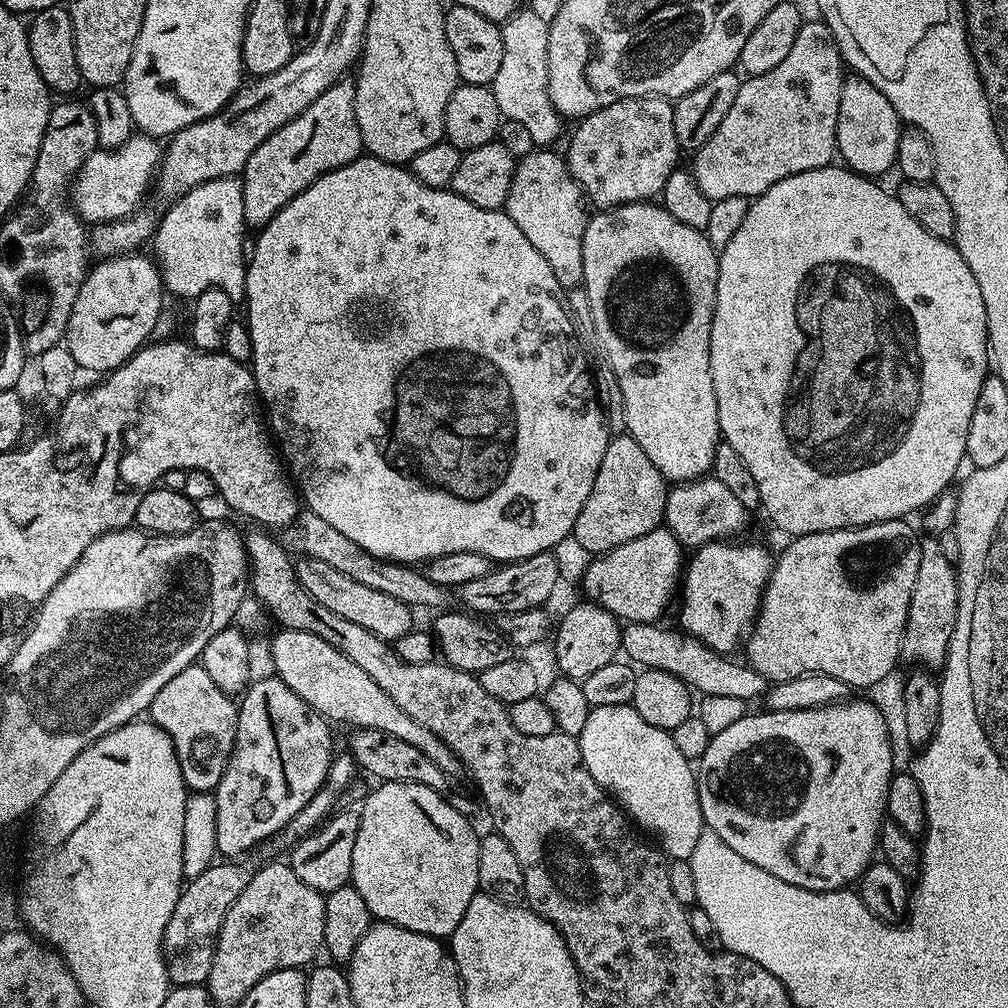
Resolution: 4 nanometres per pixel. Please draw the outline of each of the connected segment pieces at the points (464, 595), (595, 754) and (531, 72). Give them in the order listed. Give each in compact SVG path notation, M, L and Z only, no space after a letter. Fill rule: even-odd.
M545 550L542 554L526 556L519 560L501 563L493 567L491 572L487 572L482 578L474 578L474 582L466 582L458 590L458 600L460 600L465 609L472 614L481 614L485 617L509 616L522 610L534 610L535 608L544 608L547 600L556 592L556 587L560 584L560 564L555 560L551 551Z
M623 704L591 709L578 739L582 762L586 770L590 770L590 778L594 778L594 782L598 782L598 786L627 813L631 823L647 833L669 861L687 860L692 856L694 845L706 831L706 825L696 785L696 772L693 765L680 753L678 746L674 746L672 734L663 732L658 726L650 726L650 722L645 722L642 714L633 710L631 704Z
M518 10L501 25L503 56L490 87L501 115L519 121L528 129L536 146L548 146L560 134L563 119L548 92L549 21L536 12Z

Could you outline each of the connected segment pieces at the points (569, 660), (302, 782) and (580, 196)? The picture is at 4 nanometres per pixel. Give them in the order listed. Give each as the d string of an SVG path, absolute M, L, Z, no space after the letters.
M583 602L584 604L576 604L564 617L560 620L560 625L555 625L554 640L556 636L556 664L560 667L559 675L569 680L579 680L583 682L586 678L590 678L590 674L594 674L594 670L598 670L602 666L613 663L617 659L618 653L621 651L620 634L621 621L617 620L612 612L598 607L591 602Z
M267 674L259 680L249 683L242 699L238 704L236 717L238 730L236 742L230 762L214 789L218 802L218 846L217 853L224 858L240 858L251 850L255 844L263 840L271 841L276 833L281 832L314 798L314 794L322 785L334 759L332 752L332 732L329 721L312 709L309 704L302 702L286 682L282 682L275 674Z
M535 150L517 159L514 182L503 211L526 234L526 239L554 270L554 278L568 280L569 289L579 288L584 283L582 270L582 238L588 225L589 213L584 213L586 197L584 189L570 174L567 159L552 150Z

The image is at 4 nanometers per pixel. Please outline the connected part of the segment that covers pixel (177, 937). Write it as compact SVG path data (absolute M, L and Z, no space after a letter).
M252 858L214 862L202 870L198 878L185 883L178 898L178 906L174 906L170 922L166 922L164 935L164 961L168 964L168 979L173 985L204 984L207 981L222 922L230 906L234 906L238 894L246 890L250 878L254 878L254 874L262 867L261 861L248 859Z

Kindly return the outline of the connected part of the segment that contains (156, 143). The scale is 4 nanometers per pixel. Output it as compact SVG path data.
M134 134L121 148L97 147L76 171L70 189L70 207L85 225L95 226L131 216L153 187L162 159L162 144L157 137Z

